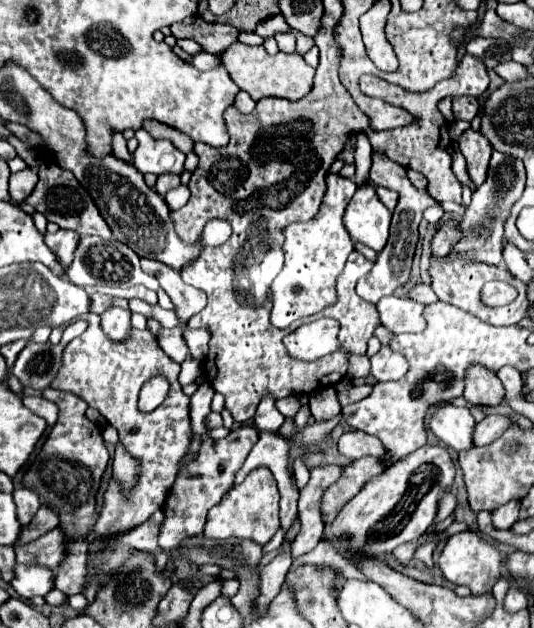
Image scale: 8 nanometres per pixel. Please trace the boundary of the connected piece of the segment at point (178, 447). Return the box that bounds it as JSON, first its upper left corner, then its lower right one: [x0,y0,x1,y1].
[51,312,193,605]

